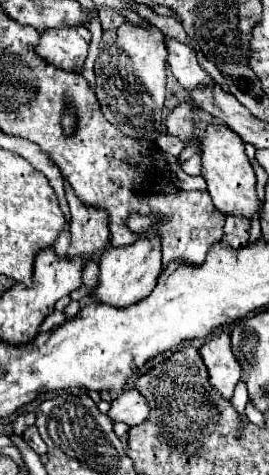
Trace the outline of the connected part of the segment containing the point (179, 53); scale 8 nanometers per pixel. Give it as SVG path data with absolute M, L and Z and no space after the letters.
M168 38L168 66L184 90L214 86L212 76L198 64L196 52L190 46L180 44L172 38Z

